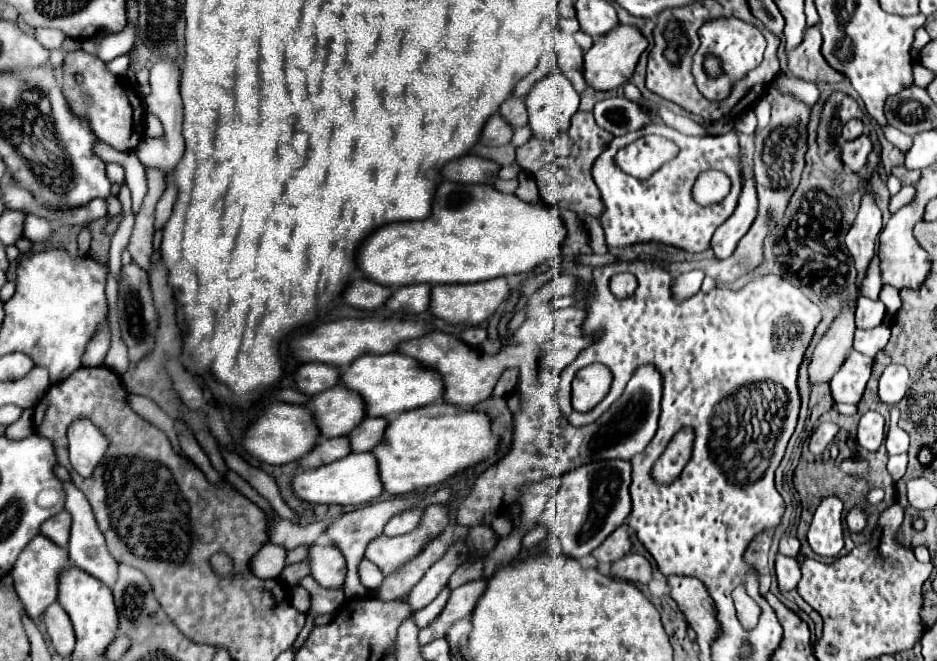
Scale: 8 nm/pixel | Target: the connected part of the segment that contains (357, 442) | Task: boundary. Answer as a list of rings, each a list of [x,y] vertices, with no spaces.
[[[365,417],[349,435],[349,445],[351,445],[351,453],[363,453],[363,451],[371,451],[379,441],[381,435],[387,427],[385,419],[371,419]]]

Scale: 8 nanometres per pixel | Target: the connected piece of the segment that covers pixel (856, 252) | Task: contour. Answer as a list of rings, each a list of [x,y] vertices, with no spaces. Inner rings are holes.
[[[871,195],[863,197],[859,215],[853,223],[853,227],[849,229],[845,243],[847,249],[855,261],[855,269],[857,269],[857,289],[861,291],[861,281],[867,275],[867,267],[875,255],[875,239],[881,231],[881,211],[877,209],[877,205],[873,203]]]

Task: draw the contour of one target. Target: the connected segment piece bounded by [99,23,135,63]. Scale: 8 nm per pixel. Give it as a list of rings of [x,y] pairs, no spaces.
[[[127,23],[127,31],[125,33],[117,33],[117,35],[107,35],[107,39],[101,41],[99,47],[99,59],[101,61],[111,61],[119,55],[127,55],[131,51],[131,47],[135,45],[135,33],[133,33],[133,25]]]

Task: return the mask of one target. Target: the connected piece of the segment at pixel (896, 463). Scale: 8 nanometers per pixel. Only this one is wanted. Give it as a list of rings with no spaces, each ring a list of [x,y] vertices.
[[[907,454],[890,456],[887,463],[887,470],[889,473],[891,473],[891,477],[893,477],[895,481],[899,481],[899,479],[905,475],[907,465]]]

